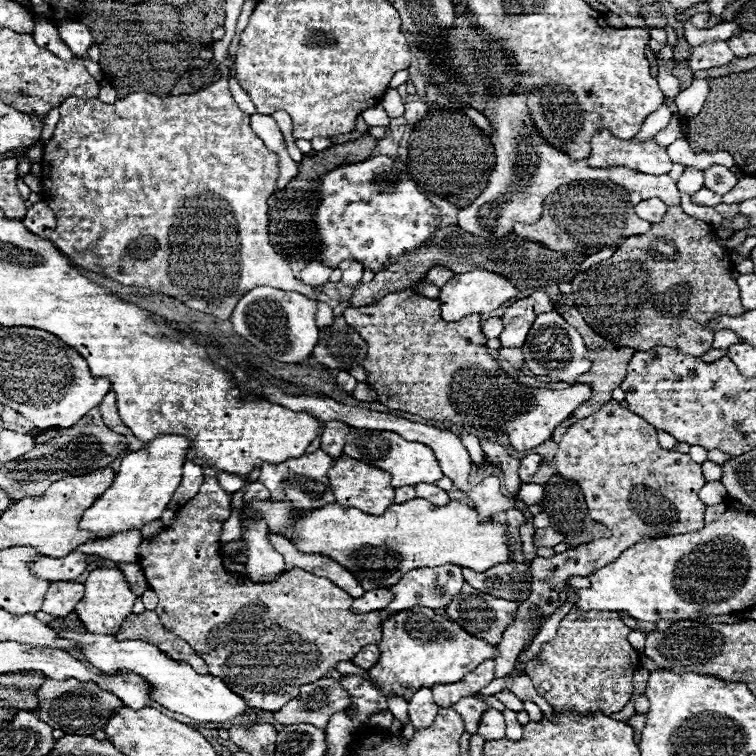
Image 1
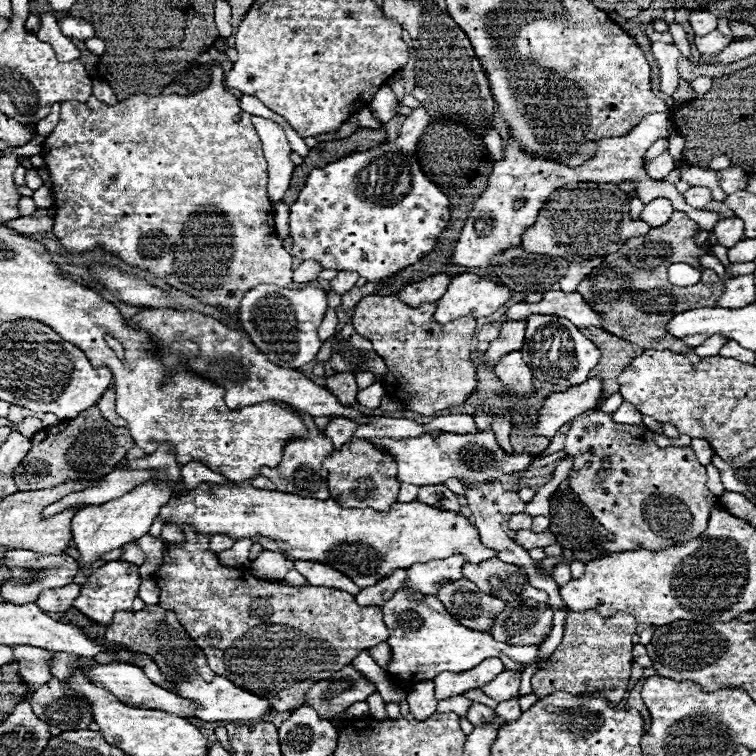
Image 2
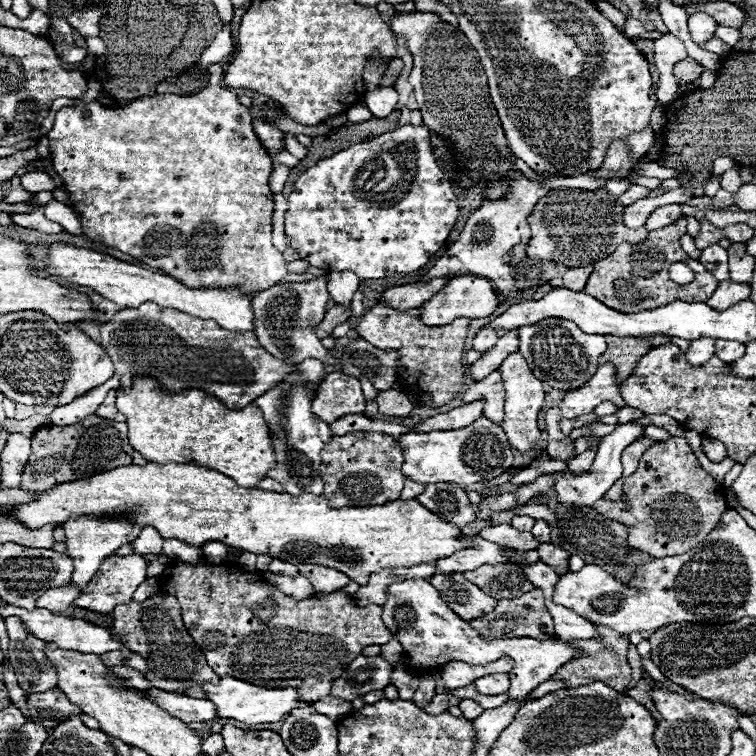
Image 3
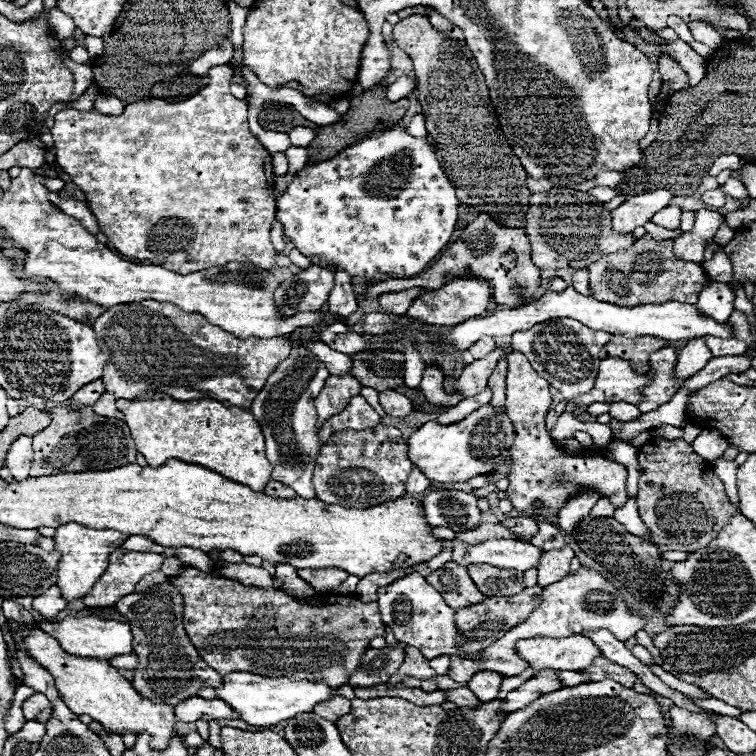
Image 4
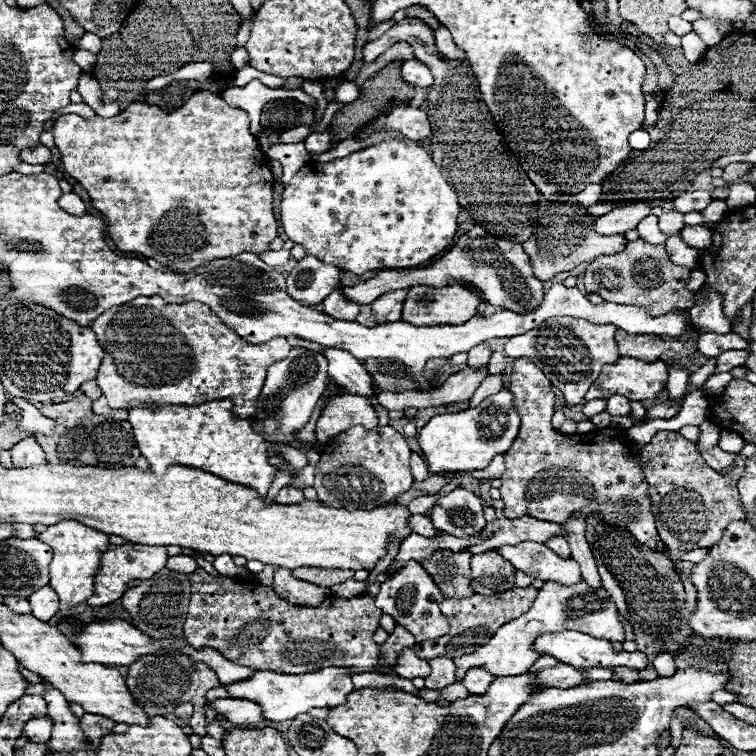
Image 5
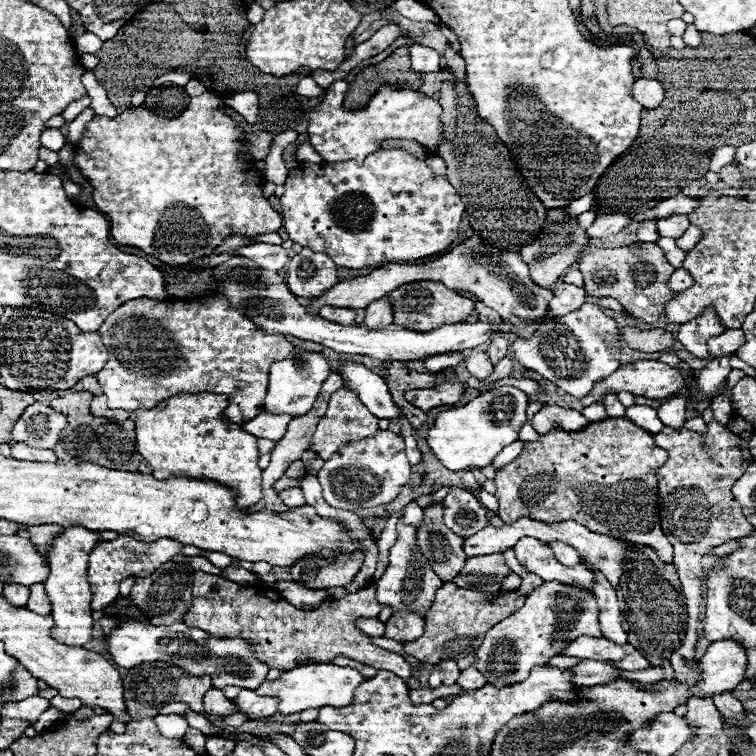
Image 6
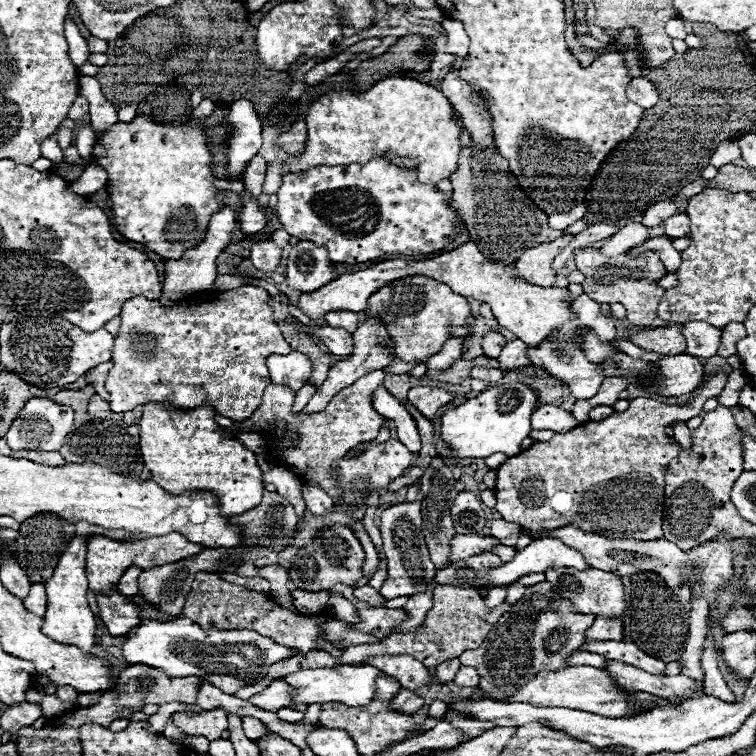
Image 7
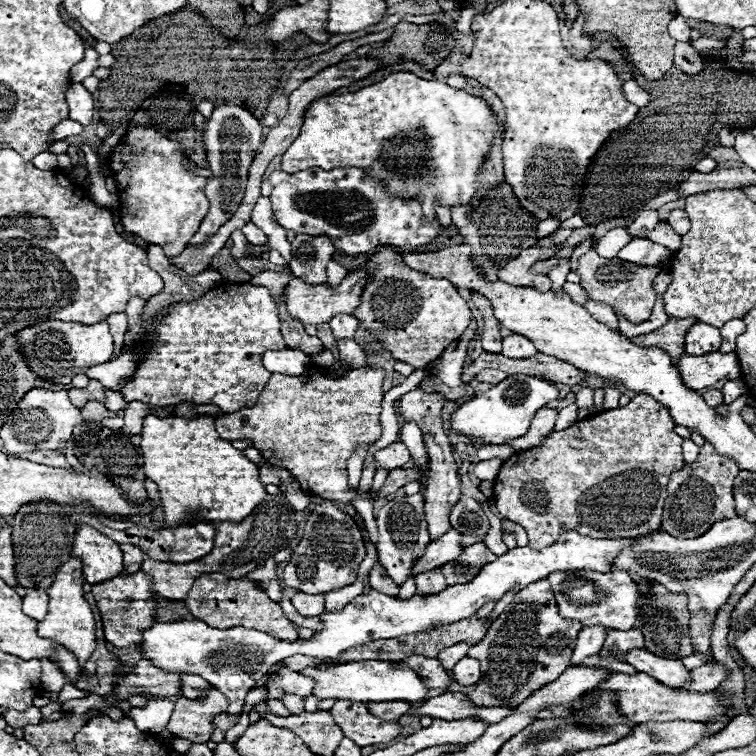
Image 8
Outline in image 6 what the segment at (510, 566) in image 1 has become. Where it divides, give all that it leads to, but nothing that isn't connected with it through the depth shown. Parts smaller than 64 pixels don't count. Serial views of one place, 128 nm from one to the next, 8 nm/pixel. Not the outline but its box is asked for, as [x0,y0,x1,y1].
[454,552,512,592]

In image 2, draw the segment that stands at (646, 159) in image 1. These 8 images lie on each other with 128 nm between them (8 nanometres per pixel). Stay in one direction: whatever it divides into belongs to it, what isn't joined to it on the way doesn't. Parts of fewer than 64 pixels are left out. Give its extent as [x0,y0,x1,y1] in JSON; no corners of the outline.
[644,152,674,180]

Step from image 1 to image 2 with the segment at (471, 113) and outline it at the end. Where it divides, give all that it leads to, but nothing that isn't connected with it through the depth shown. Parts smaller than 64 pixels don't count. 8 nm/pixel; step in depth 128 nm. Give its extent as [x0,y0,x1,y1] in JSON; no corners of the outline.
[483,129,504,160]

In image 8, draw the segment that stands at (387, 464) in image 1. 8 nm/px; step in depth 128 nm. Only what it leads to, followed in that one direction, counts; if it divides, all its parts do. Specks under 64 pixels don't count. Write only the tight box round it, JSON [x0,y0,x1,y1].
[450,374,558,444]

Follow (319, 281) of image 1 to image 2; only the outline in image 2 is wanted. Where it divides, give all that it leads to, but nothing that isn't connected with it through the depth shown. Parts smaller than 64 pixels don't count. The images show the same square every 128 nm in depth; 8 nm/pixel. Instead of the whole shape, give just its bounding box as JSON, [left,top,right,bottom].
[294,260,324,284]

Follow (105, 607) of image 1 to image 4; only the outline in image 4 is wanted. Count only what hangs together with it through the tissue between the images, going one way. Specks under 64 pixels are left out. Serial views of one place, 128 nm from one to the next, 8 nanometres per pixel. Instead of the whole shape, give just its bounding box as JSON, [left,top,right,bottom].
[82,548,162,608]

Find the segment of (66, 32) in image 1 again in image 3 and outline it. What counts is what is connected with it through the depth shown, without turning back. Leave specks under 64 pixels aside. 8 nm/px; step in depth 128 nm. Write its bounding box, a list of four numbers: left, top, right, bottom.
[66,6,104,38]

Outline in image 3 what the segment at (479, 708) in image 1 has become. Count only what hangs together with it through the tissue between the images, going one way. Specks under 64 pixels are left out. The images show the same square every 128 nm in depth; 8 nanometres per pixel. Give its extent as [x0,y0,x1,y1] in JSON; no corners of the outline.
[424,694,460,714]

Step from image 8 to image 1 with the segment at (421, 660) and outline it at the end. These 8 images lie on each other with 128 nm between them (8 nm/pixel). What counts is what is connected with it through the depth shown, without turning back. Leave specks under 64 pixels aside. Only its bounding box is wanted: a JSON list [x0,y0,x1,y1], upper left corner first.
[138,468,382,712]

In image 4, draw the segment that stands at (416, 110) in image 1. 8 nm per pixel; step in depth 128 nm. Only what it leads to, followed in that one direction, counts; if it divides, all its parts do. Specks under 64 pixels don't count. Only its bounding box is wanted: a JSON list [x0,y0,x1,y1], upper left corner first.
[276,126,460,278]

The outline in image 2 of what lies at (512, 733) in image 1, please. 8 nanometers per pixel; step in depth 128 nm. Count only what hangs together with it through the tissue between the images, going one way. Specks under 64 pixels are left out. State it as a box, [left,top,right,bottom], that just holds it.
[496,700,520,722]

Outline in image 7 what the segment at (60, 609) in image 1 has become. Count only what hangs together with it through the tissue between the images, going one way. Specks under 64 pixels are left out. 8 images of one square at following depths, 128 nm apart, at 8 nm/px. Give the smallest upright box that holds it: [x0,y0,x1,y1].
[24,584,46,616]

